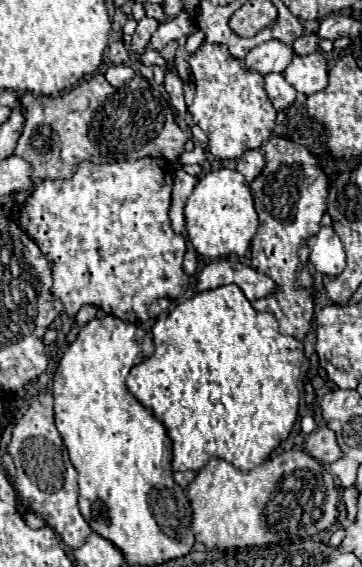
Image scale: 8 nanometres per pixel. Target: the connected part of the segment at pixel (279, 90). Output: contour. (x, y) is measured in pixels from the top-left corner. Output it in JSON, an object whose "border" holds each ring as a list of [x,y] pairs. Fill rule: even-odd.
{"border":[[[268,73],[264,77],[266,81],[266,93],[274,105],[274,109],[286,109],[294,103],[296,99],[296,89],[284,79],[282,73]]]}

